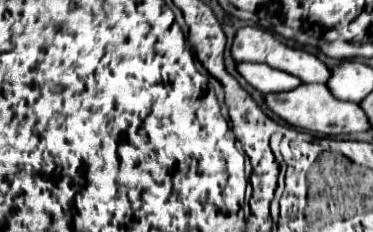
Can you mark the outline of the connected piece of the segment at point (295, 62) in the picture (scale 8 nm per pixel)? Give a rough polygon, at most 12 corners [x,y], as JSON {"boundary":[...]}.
{"boundary":[[245,26],[235,32],[235,62],[265,62],[303,84],[325,84],[329,68],[313,54]]}

